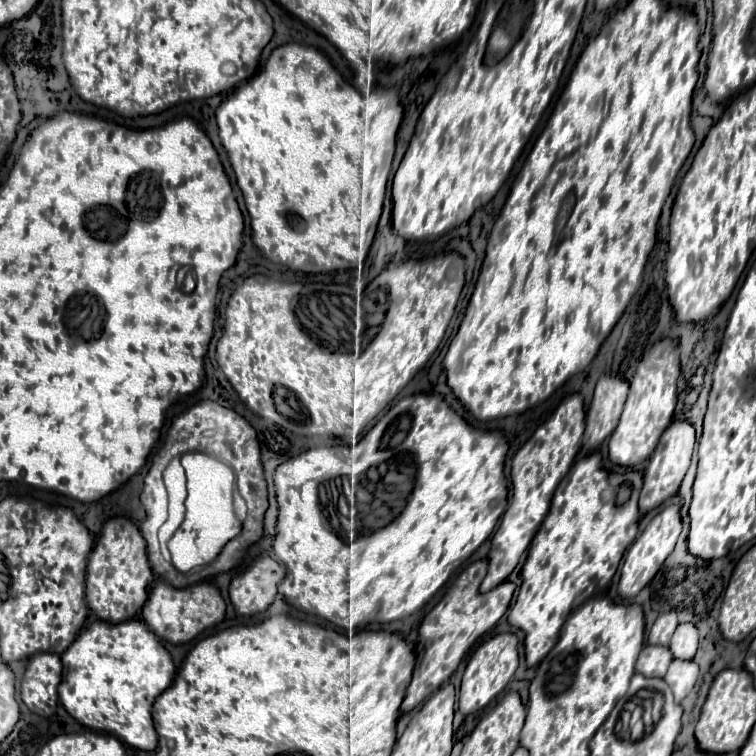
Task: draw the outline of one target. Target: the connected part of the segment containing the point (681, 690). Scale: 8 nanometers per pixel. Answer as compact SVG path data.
M672 660L664 680L672 688L674 700L680 704L698 680L698 664L692 660Z

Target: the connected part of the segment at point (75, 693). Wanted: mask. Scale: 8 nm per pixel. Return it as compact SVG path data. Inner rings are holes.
M96 620L84 628L62 658L58 696L66 712L82 726L116 736L130 748L152 752L158 734L152 724L152 704L174 680L174 662L160 640L138 620L108 624Z

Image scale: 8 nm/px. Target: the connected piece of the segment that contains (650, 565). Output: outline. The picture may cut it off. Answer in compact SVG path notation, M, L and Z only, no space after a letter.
M676 504L666 506L658 516L654 516L654 520L646 526L646 530L638 536L638 540L628 548L628 554L624 558L620 584L618 584L618 594L622 598L628 598L628 600L634 598L656 576L656 572L662 568L664 560L674 550L674 544L676 544L680 532L682 532L682 520L680 520L680 508Z

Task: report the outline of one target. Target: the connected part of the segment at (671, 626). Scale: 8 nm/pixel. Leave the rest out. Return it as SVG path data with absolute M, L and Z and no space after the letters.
M664 612L658 616L658 620L654 622L654 626L650 628L650 634L648 634L648 644L656 644L656 646L668 646L670 644L670 638L674 634L678 626L678 620L676 620L676 612Z

